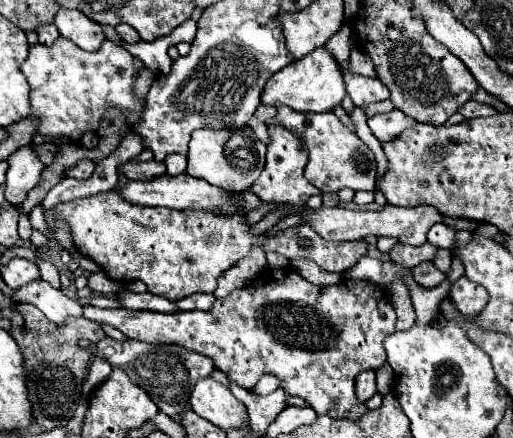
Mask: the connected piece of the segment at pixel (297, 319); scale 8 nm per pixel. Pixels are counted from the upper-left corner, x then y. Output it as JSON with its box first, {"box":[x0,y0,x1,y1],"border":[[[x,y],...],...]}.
{"box":[84,268,396,420],"border":[[[282,268],[282,270],[264,270],[260,272],[248,286],[240,288],[240,290],[232,290],[226,298],[218,298],[214,302],[214,306],[208,310],[208,312],[200,312],[200,310],[192,310],[192,312],[172,312],[172,314],[162,314],[162,312],[150,312],[150,310],[124,310],[124,308],[94,308],[94,306],[84,306],[84,318],[88,320],[94,320],[94,322],[108,322],[112,324],[114,328],[118,328],[126,338],[130,340],[140,340],[140,342],[148,342],[148,344],[176,344],[176,346],[182,346],[186,350],[194,350],[198,354],[204,354],[208,358],[212,358],[214,366],[218,370],[222,370],[232,382],[236,382],[238,386],[246,388],[246,390],[252,390],[254,384],[260,380],[262,374],[274,374],[278,380],[280,380],[280,388],[284,392],[288,392],[290,396],[300,396],[302,400],[306,400],[306,404],[320,416],[320,414],[326,414],[330,418],[354,418],[358,420],[368,408],[358,402],[356,394],[354,394],[354,378],[356,374],[365,370],[376,370],[380,368],[384,362],[386,362],[386,350],[384,350],[384,340],[386,336],[390,336],[394,332],[394,324],[396,324],[396,312],[388,300],[388,294],[384,288],[376,286],[376,284],[370,284],[366,280],[352,280],[352,278],[346,278],[342,280],[340,284],[332,284],[332,286],[316,286],[308,280],[304,280],[300,274],[292,272],[290,268]]]}

